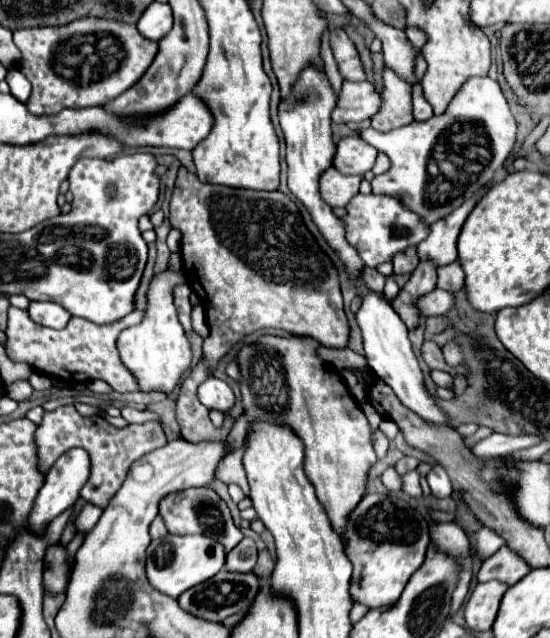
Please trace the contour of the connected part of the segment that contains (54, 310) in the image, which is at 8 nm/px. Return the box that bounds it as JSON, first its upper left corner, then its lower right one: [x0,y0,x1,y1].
[27,301,71,329]

